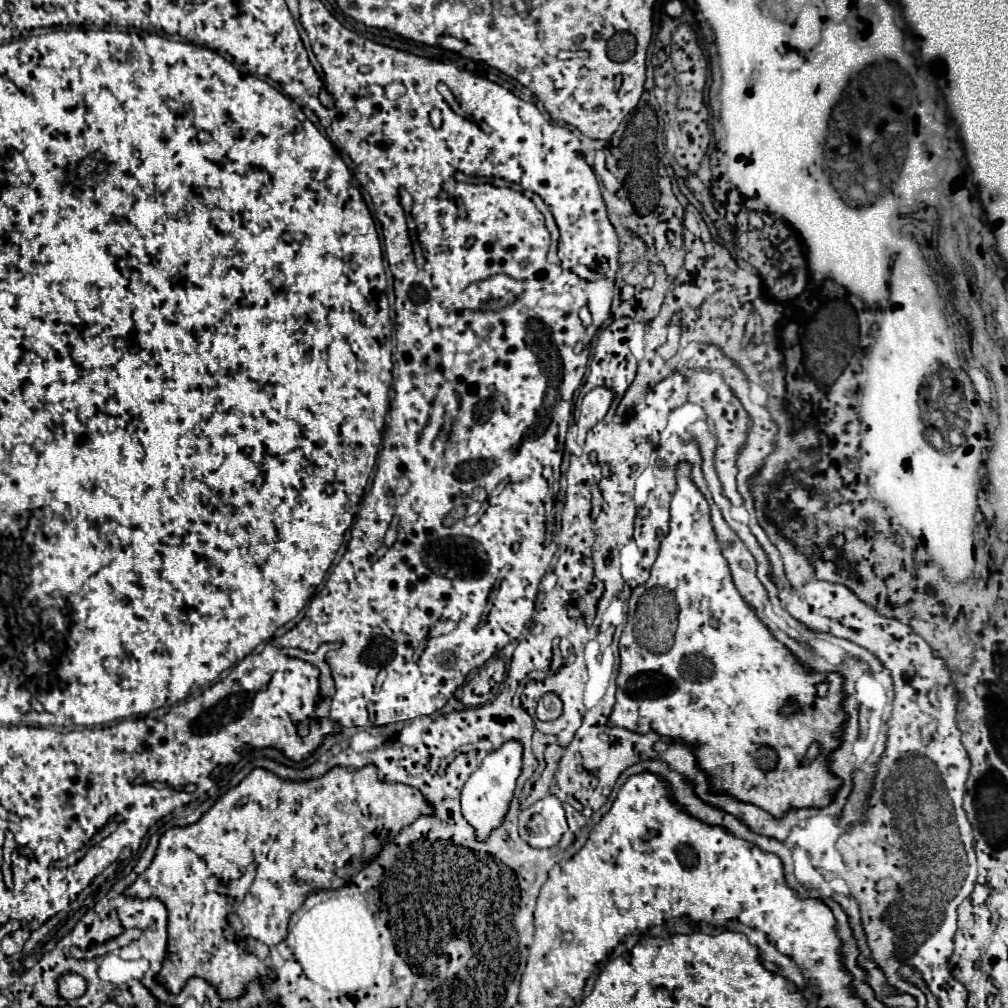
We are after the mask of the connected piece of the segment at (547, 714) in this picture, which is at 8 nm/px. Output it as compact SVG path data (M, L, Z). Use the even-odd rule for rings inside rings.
M548 692L540 698L538 702L538 708L536 708L536 716L538 720L542 722L548 722L548 720L556 720L560 718L564 712L564 704L560 700L560 696L556 696L554 692Z

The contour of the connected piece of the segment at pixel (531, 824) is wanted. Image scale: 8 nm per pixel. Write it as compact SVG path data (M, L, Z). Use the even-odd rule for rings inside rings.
M552 794L522 810L518 826L520 836L532 848L550 848L558 844L562 834L568 830L562 802Z

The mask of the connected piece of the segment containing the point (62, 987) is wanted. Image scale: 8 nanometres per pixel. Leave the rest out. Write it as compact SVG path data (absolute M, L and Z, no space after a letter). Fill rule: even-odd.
M66 972L58 980L58 996L64 1000L72 1000L82 996L86 990L86 980L74 972Z

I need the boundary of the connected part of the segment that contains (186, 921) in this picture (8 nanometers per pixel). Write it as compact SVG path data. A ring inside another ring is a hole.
M374 764L352 770L334 766L322 778L312 780L280 780L266 768L254 768L238 786L222 794L198 822L188 826L174 826L164 832L152 864L136 878L130 888L124 890L126 896L140 900L158 898L168 908L168 960L164 960L162 964L160 982L166 986L166 990L178 994L186 986L188 978L200 976L216 988L222 1000L238 1000L240 996L244 996L246 986L252 980L268 976L268 972L272 972L270 960L260 960L256 954L250 954L242 946L242 940L246 936L272 944L284 942L290 916L304 904L304 900L312 892L336 890L344 886L344 876L340 876L338 870L360 858L364 850L364 838L368 834L376 834L382 842L392 840L392 836L412 824L412 820L418 820L420 816L432 816L432 812L432 804L424 800L418 788L406 784L388 784L380 780ZM250 864L256 864L256 878L238 908L242 930L234 934L234 942L228 942L222 936L222 930L226 928L230 898L208 894L206 880L210 876L216 876L218 880L240 878Z

